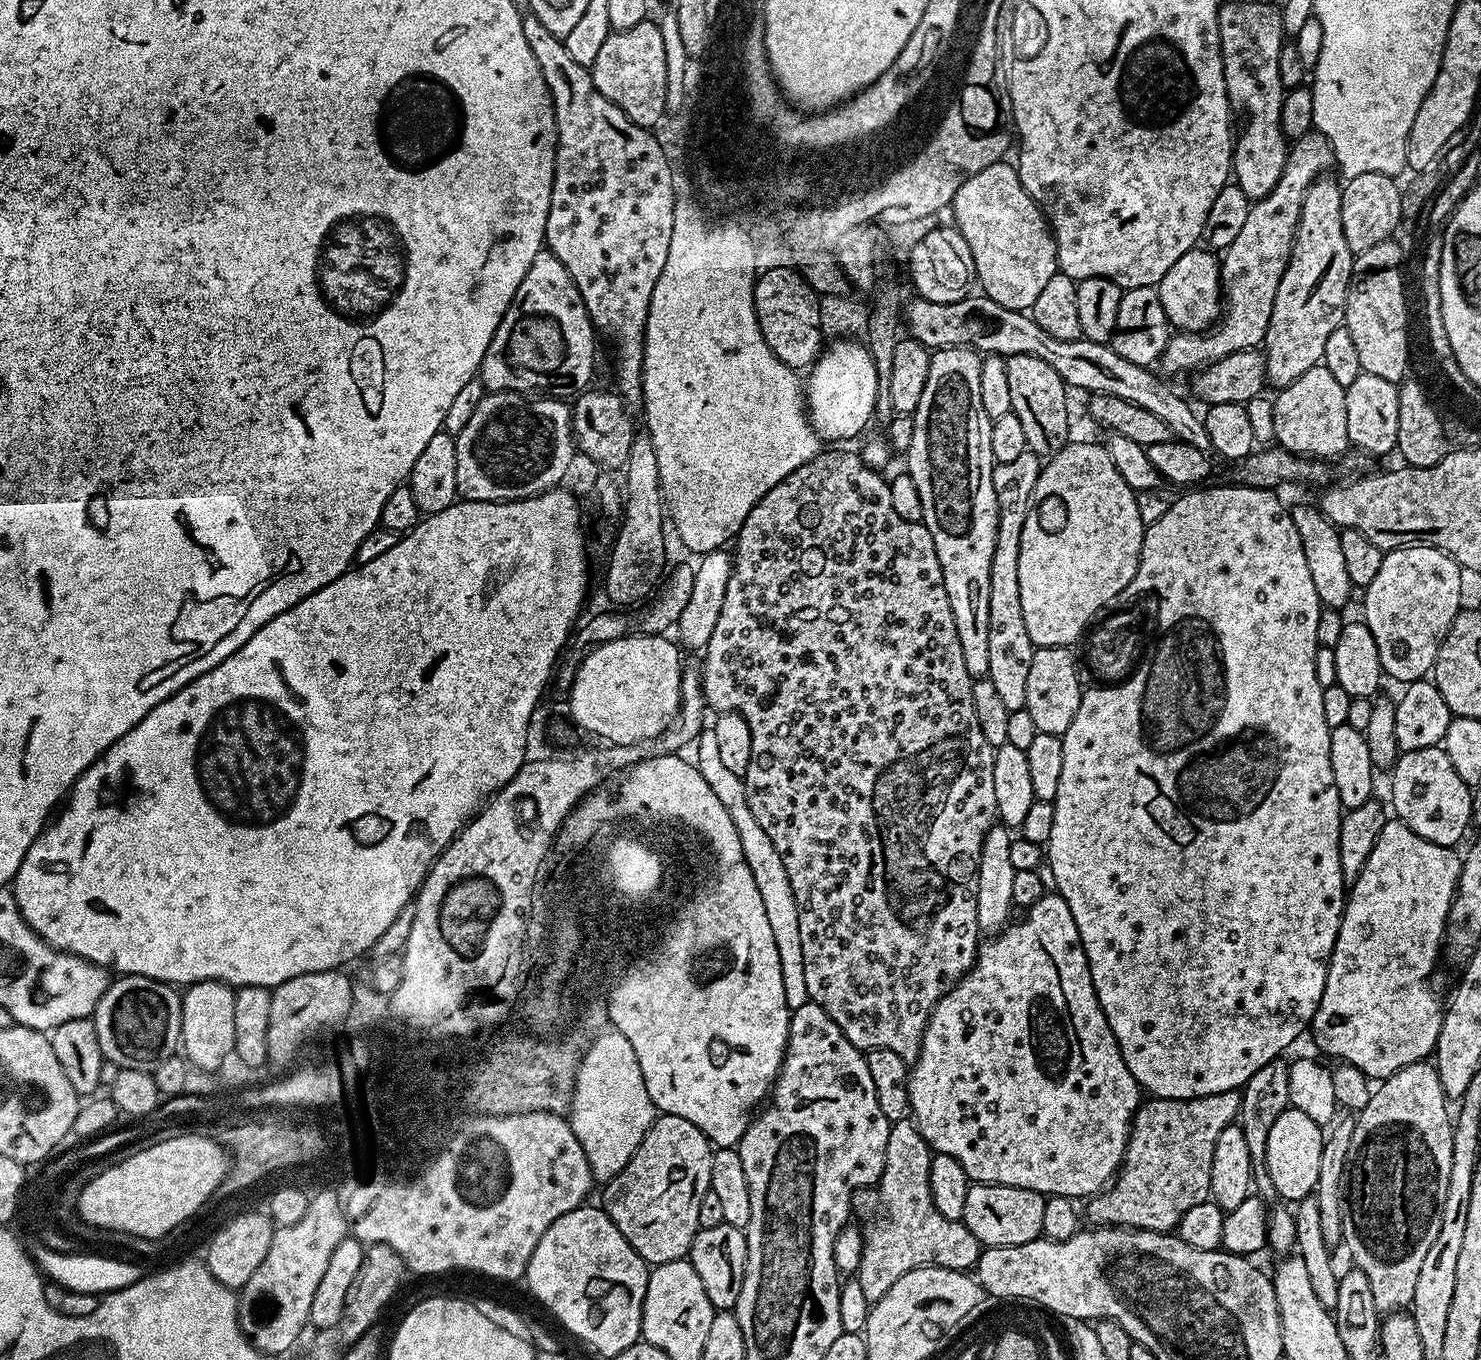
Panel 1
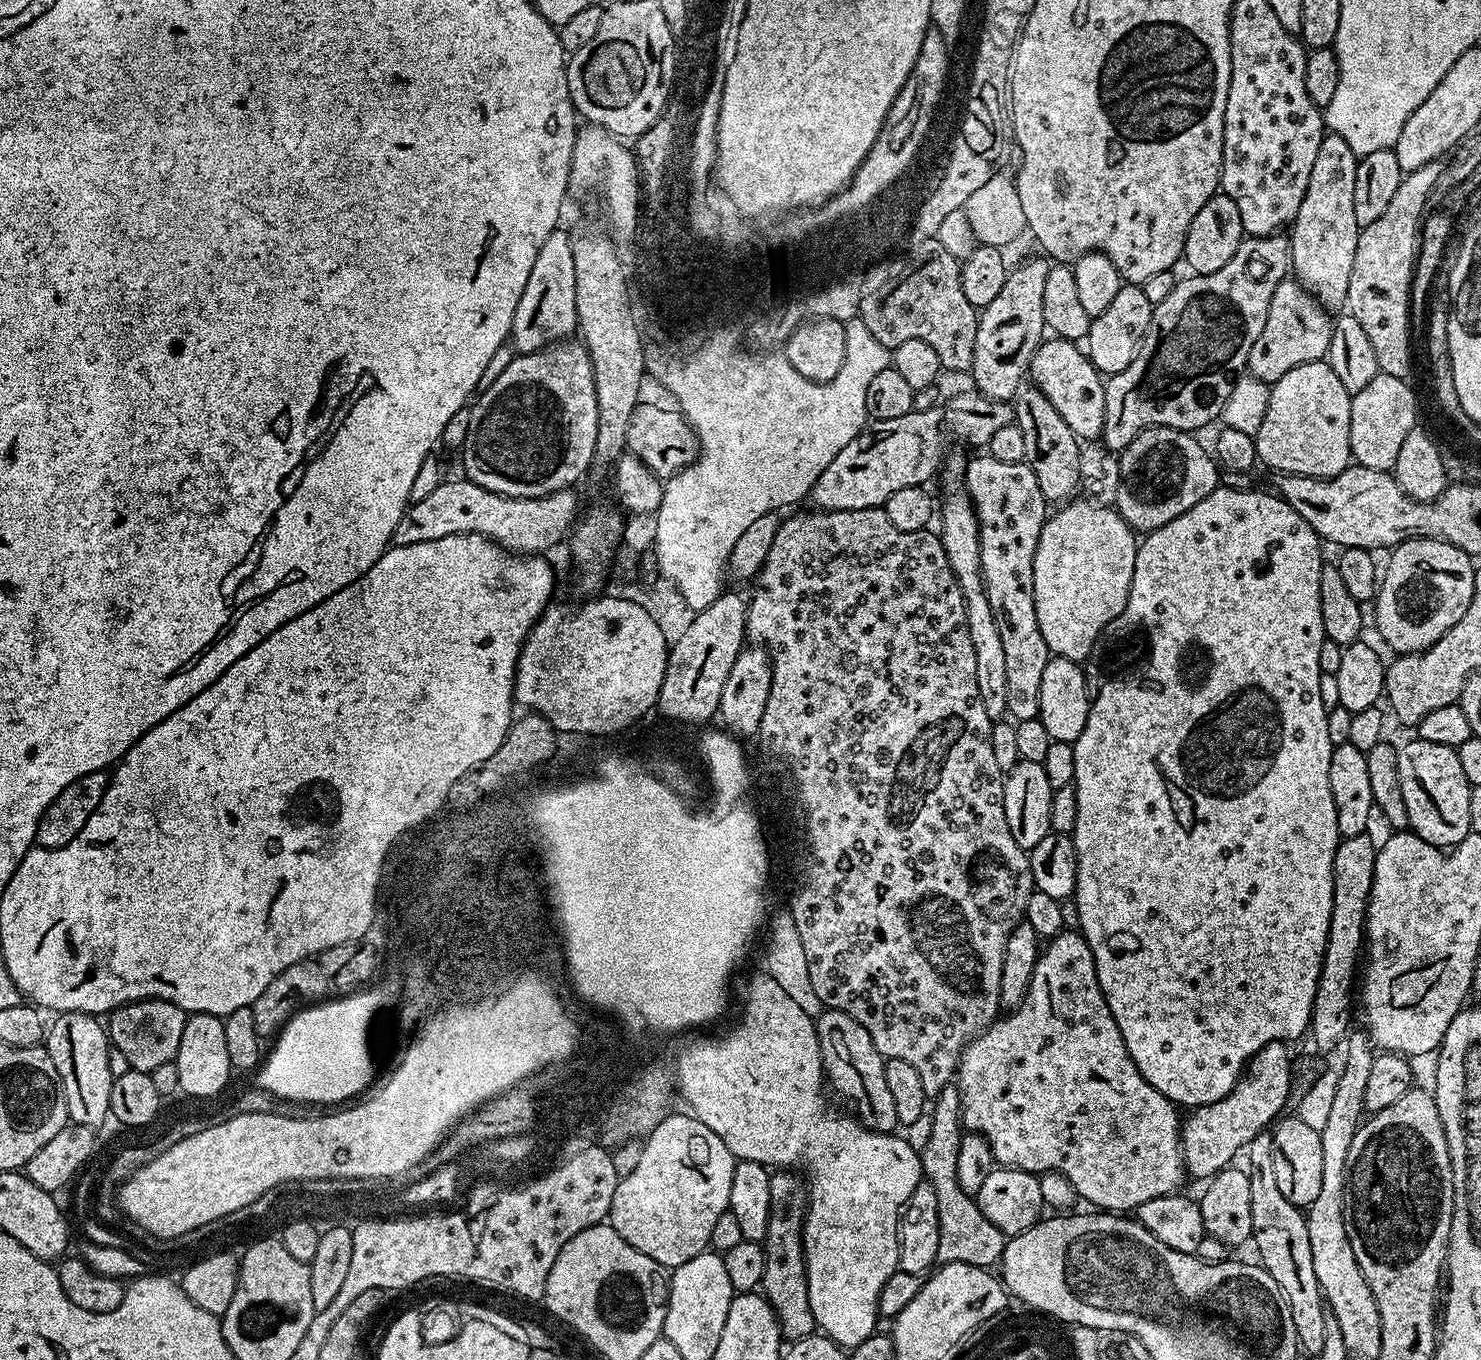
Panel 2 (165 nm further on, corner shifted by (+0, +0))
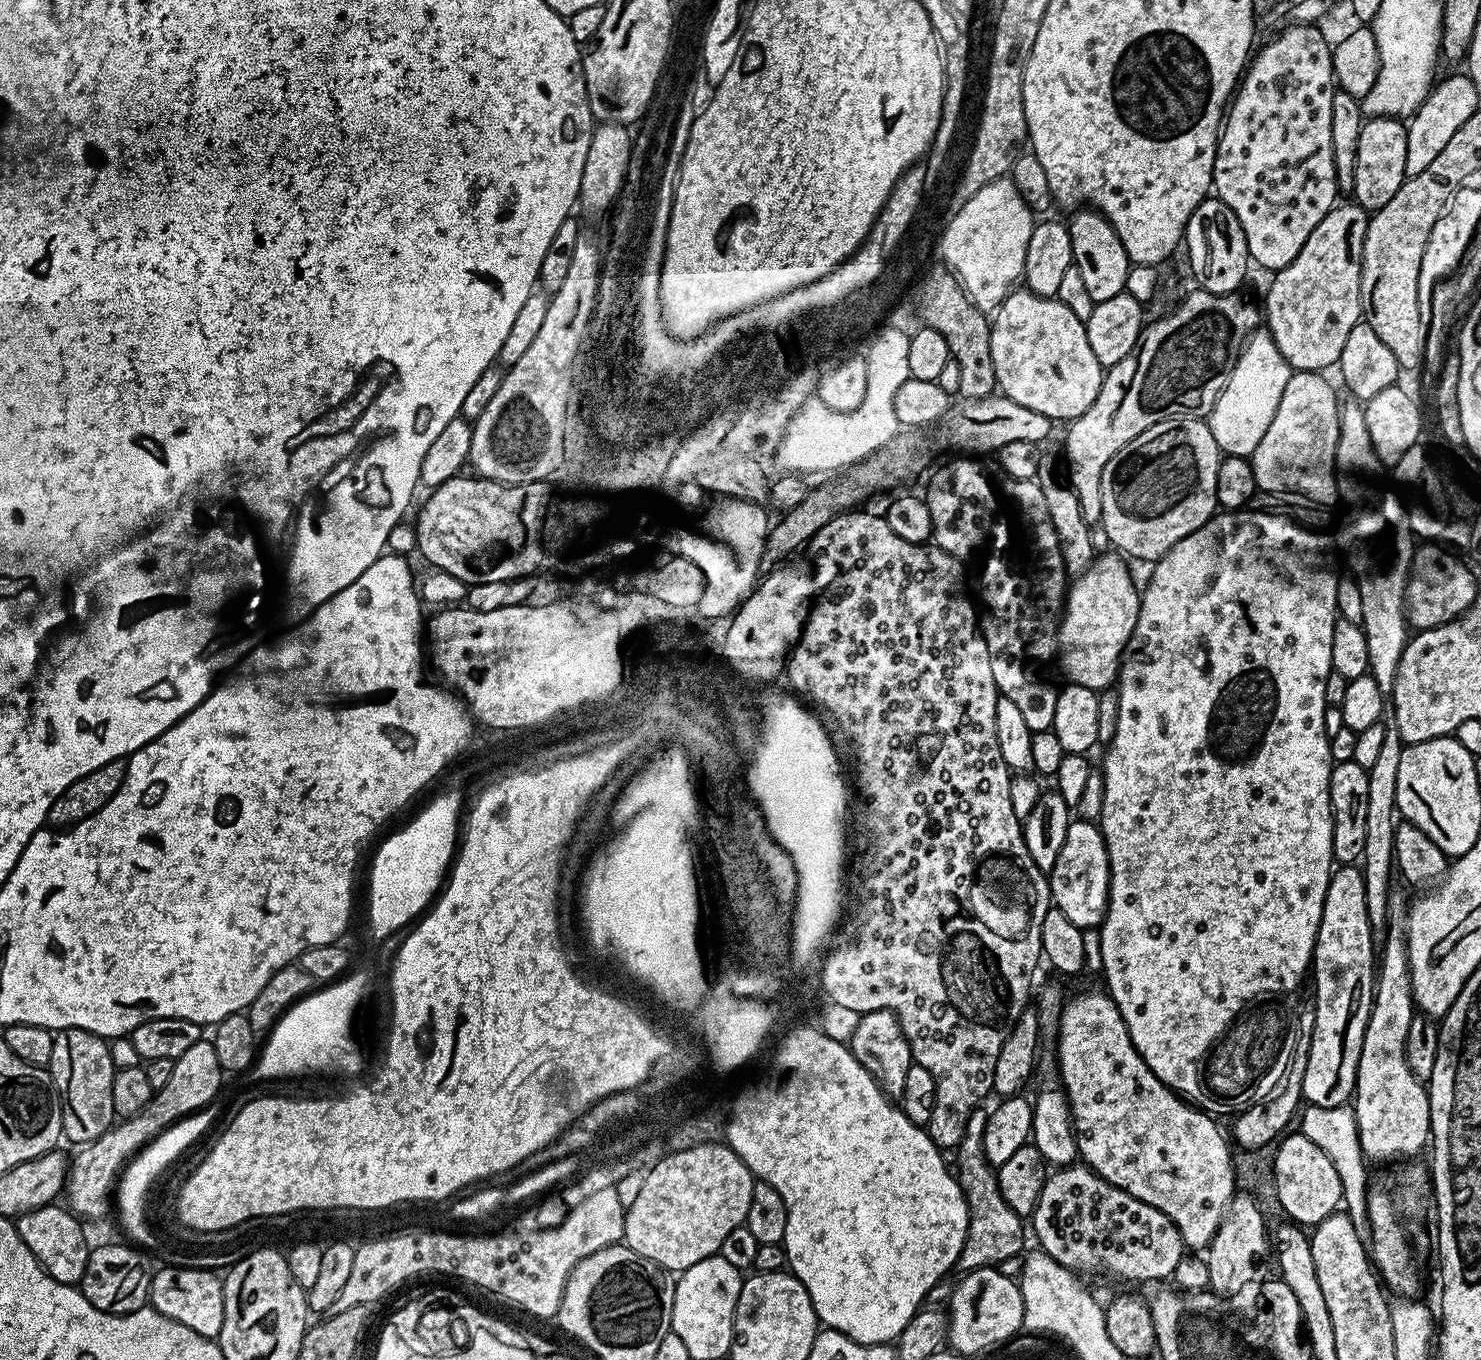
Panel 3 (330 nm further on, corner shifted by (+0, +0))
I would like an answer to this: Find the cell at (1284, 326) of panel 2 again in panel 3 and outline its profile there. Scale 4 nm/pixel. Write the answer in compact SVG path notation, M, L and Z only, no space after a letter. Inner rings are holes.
M1349 202L1337 203L1314 226L1314 234L1306 238L1306 246L1298 250L1298 258L1290 262L1290 266L1281 268L1271 277L1272 285L1268 288L1268 297L1262 304L1262 312L1266 319L1266 330L1278 346L1282 358L1293 370L1298 372L1323 373L1324 368L1339 365L1342 346L1346 346L1346 338L1350 330L1362 320L1362 246L1368 229L1369 213L1359 204Z

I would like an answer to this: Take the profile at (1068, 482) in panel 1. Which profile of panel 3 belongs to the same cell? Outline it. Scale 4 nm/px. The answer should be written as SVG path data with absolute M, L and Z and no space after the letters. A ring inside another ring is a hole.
M1108 550L1108 553L1097 555L1091 566L1071 581L1066 592L1064 611L1060 617L1060 647L1062 649L1062 664L1068 667L1068 672L1075 683L1087 688L1111 688L1117 683L1118 673L1122 667L1124 647L1128 639L1134 636L1138 614L1140 613L1141 589L1136 588L1132 581L1132 572L1128 569L1129 561L1121 553Z

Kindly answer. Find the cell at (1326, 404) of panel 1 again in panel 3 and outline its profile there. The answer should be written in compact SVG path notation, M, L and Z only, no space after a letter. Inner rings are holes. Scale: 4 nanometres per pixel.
M1293 371L1290 382L1286 382L1278 414L1274 414L1274 422L1270 422L1266 434L1262 434L1262 442L1258 442L1250 457L1261 493L1295 492L1321 506L1327 505L1327 500L1337 499L1338 476L1334 469L1341 401L1336 400L1336 392L1326 377L1318 372Z

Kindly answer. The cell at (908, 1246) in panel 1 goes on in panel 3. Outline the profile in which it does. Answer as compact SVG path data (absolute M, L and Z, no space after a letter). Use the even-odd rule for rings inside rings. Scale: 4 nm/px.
M983 1107L975 1108L968 1119L960 1145L954 1150L954 1172L960 1181L960 1189L968 1207L968 1233L958 1261L964 1272L1000 1266L1003 1265L1003 1260L1012 1260L1016 1255L1019 1257L1020 1247L1024 1244L1024 1232L1026 1236L1025 1221L1017 1212L1010 1210L1010 1206L1006 1206L1006 1198L1002 1198L1002 1190L996 1181L997 1169L984 1153L982 1138L987 1121L988 1112Z

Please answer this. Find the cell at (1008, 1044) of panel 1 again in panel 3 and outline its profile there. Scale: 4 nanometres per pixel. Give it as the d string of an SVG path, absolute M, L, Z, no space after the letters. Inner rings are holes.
M1103 991L1100 992L1080 992L1073 1000L1072 997L1065 999L1064 1006L1060 1009L1060 1023L1054 1033L1054 1039L1056 1039L1054 1059L1058 1065L1058 1079L1064 1086L1064 1092L1068 1096L1068 1105L1072 1111L1072 1126L1076 1129L1076 1150L1079 1159L1118 1190L1126 1190L1126 1194L1162 1210L1162 1214L1166 1214L1166 1218L1170 1218L1170 1222L1174 1222L1178 1234L1184 1239L1185 1249L1207 1249L1208 1243L1214 1238L1214 1234L1222 1222L1224 1211L1228 1208L1228 1204L1237 1191L1236 1175L1232 1169L1233 1149L1228 1149L1229 1141L1226 1136L1226 1141L1224 1141L1219 1126L1212 1121L1215 1119L1209 1113L1185 1102L1154 1075L1150 1066L1146 1066L1146 1062L1138 1054L1138 1050L1126 1030L1126 1022L1122 1018L1118 1006L1113 1002L1111 996Z

